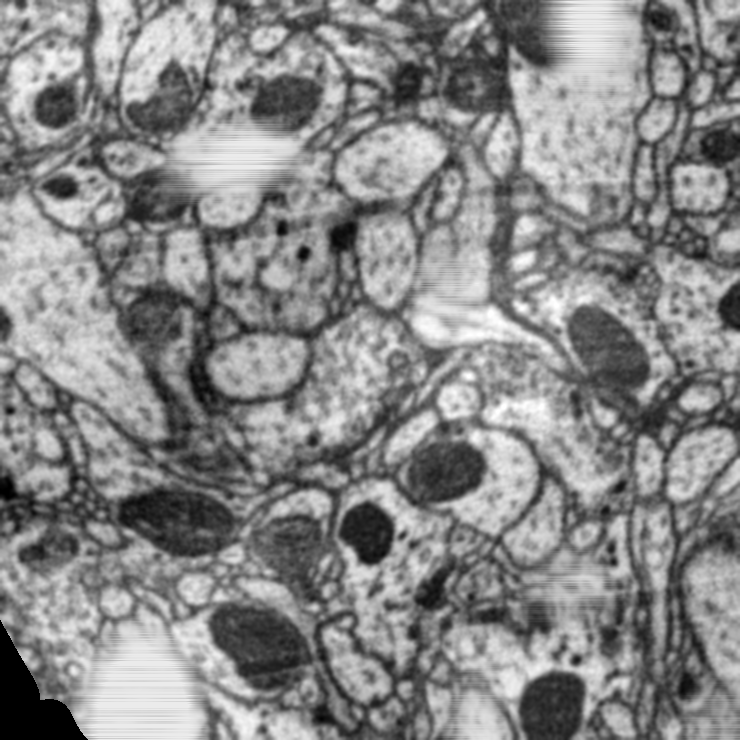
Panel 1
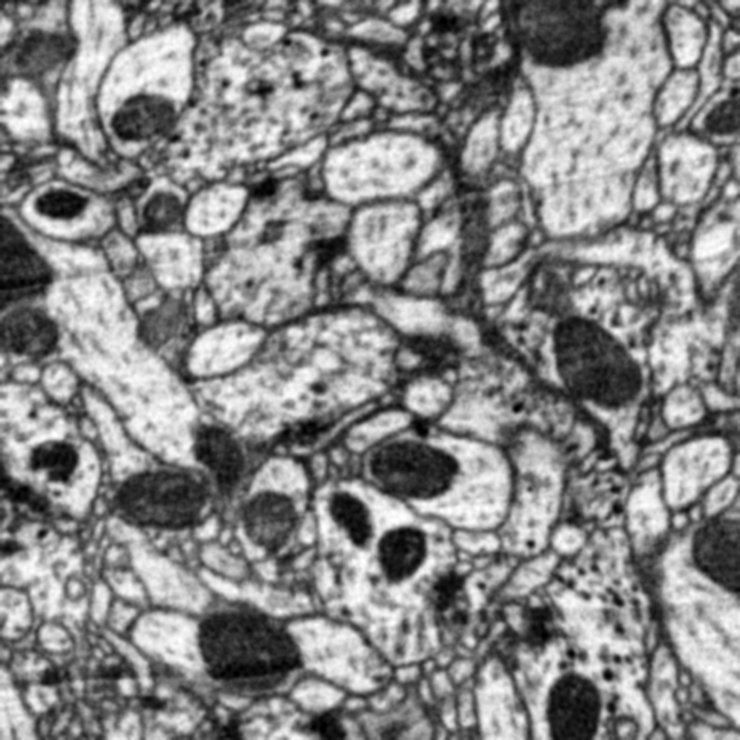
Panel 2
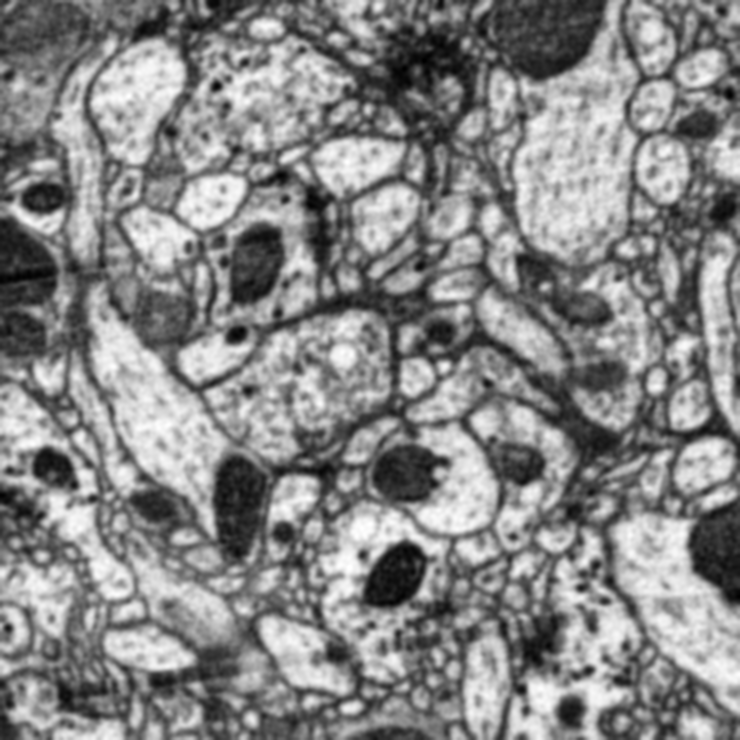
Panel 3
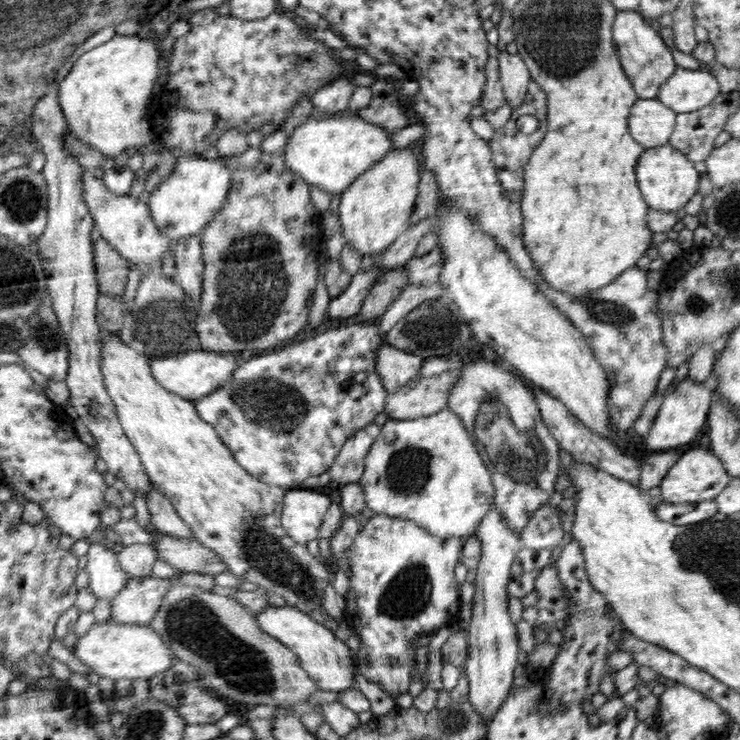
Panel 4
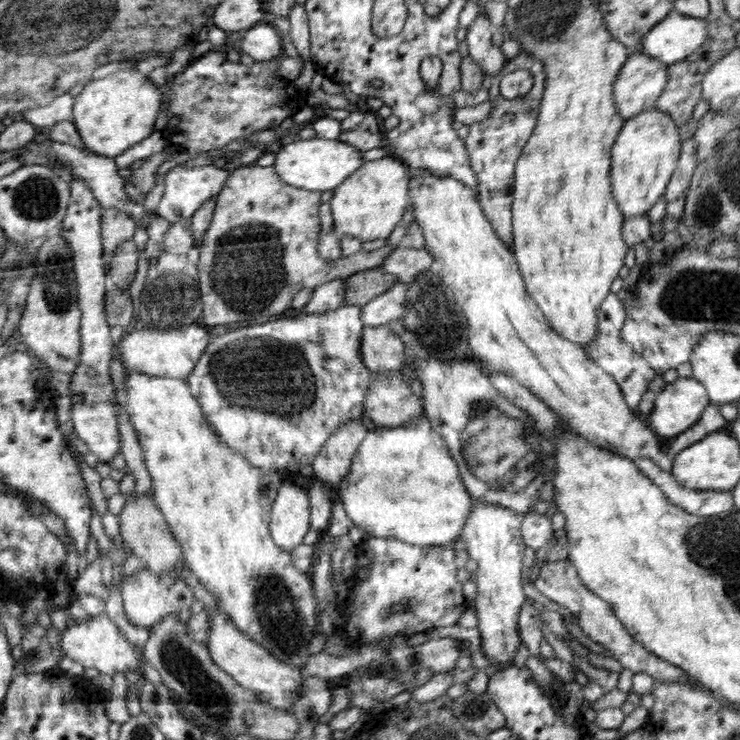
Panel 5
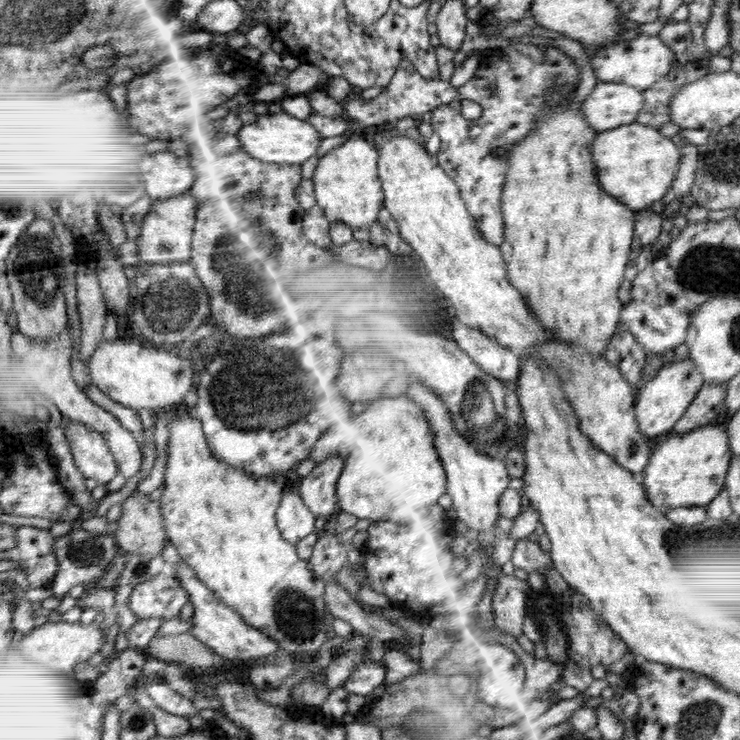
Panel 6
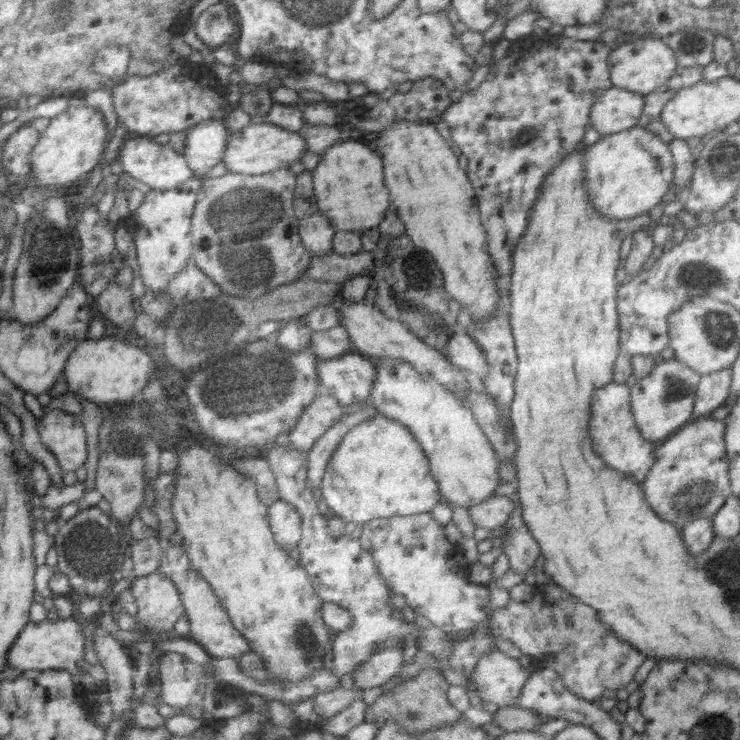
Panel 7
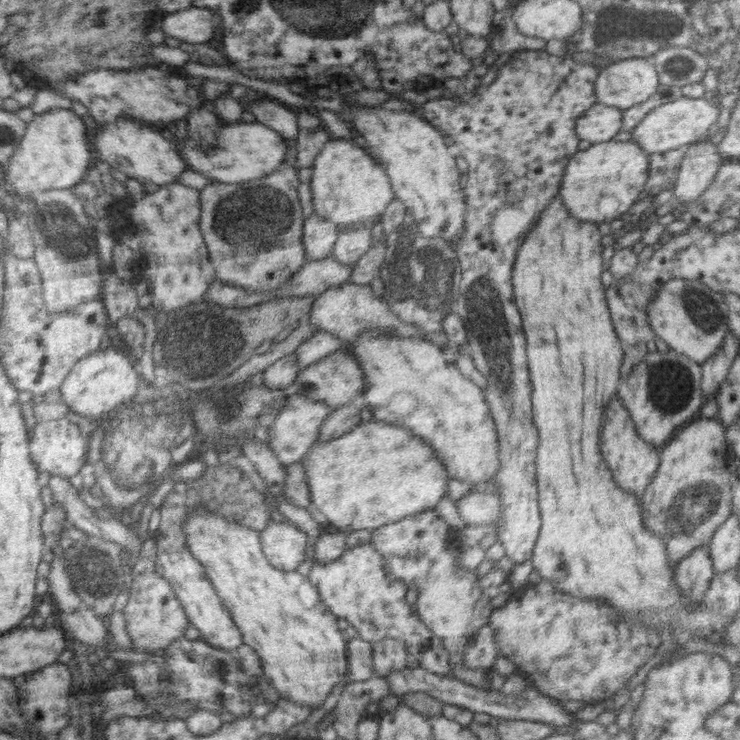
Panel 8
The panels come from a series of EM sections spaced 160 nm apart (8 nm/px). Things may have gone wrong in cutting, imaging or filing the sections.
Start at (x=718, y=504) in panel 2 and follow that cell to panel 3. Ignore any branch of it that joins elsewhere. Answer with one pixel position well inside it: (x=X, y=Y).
(x=720, y=497)

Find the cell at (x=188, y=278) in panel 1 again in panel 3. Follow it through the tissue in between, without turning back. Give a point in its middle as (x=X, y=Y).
(x=165, y=244)

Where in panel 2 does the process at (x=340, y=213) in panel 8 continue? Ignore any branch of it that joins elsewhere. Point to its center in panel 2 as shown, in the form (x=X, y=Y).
(x=381, y=234)

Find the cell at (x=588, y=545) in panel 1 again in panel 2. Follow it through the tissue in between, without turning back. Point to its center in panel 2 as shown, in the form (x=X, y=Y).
(x=568, y=538)

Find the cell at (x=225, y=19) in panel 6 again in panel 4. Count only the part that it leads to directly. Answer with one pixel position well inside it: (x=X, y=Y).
(x=258, y=2)

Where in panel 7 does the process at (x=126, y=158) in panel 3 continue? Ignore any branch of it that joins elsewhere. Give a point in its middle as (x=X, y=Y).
(x=71, y=146)

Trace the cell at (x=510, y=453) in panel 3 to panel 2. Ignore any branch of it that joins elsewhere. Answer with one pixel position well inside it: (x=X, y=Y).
(x=540, y=464)

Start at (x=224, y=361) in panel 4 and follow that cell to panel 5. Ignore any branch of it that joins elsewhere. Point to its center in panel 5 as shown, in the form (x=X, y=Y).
(x=169, y=354)

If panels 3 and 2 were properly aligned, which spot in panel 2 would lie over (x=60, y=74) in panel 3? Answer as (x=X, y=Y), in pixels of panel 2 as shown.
(x=58, y=86)

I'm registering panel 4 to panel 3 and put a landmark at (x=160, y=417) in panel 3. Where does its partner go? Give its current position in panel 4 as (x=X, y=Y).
(x=165, y=421)

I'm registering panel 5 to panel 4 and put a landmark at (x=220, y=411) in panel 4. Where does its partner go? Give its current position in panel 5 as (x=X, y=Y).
(x=218, y=384)

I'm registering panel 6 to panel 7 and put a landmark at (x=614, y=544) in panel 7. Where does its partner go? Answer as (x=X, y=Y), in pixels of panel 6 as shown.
(x=606, y=539)

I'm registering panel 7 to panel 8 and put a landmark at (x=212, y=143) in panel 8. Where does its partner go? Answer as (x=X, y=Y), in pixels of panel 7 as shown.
(x=209, y=141)

